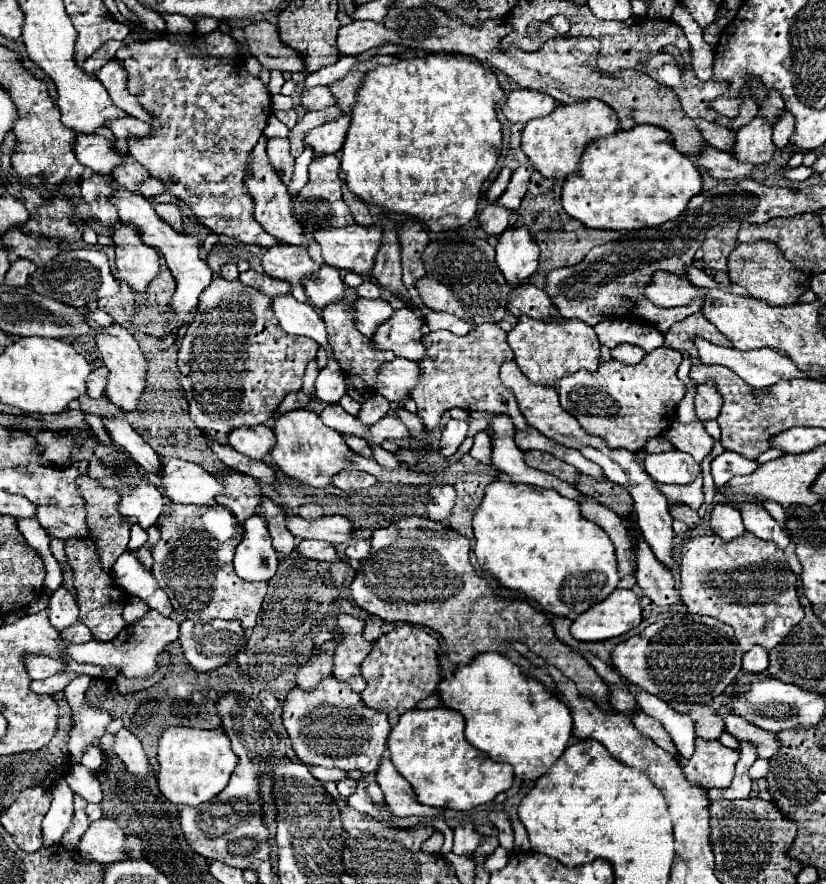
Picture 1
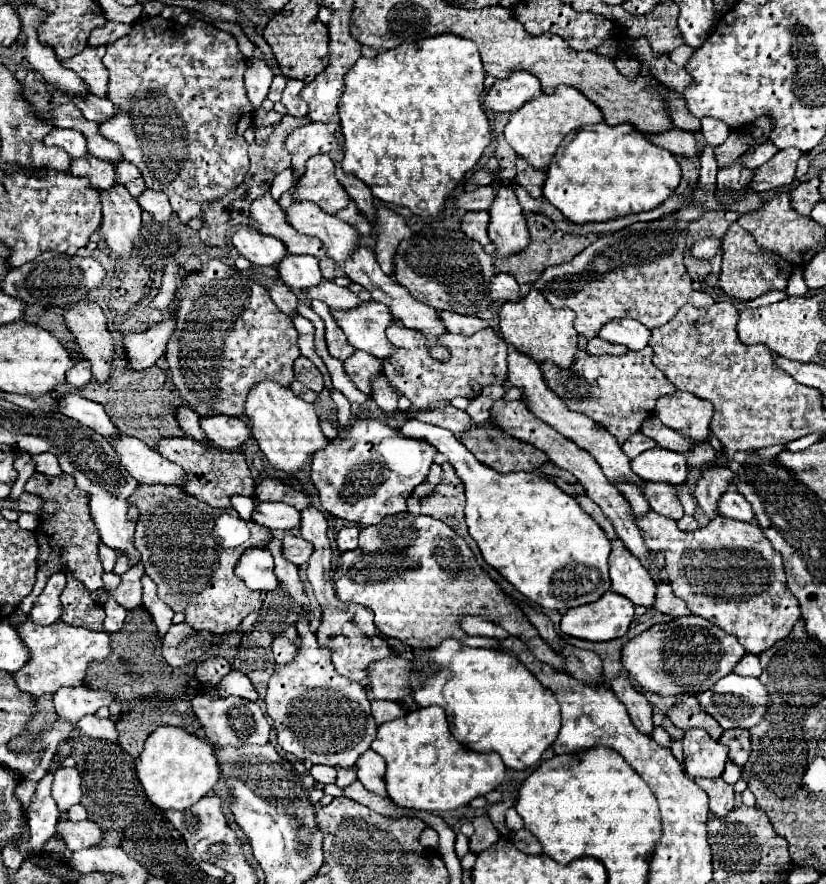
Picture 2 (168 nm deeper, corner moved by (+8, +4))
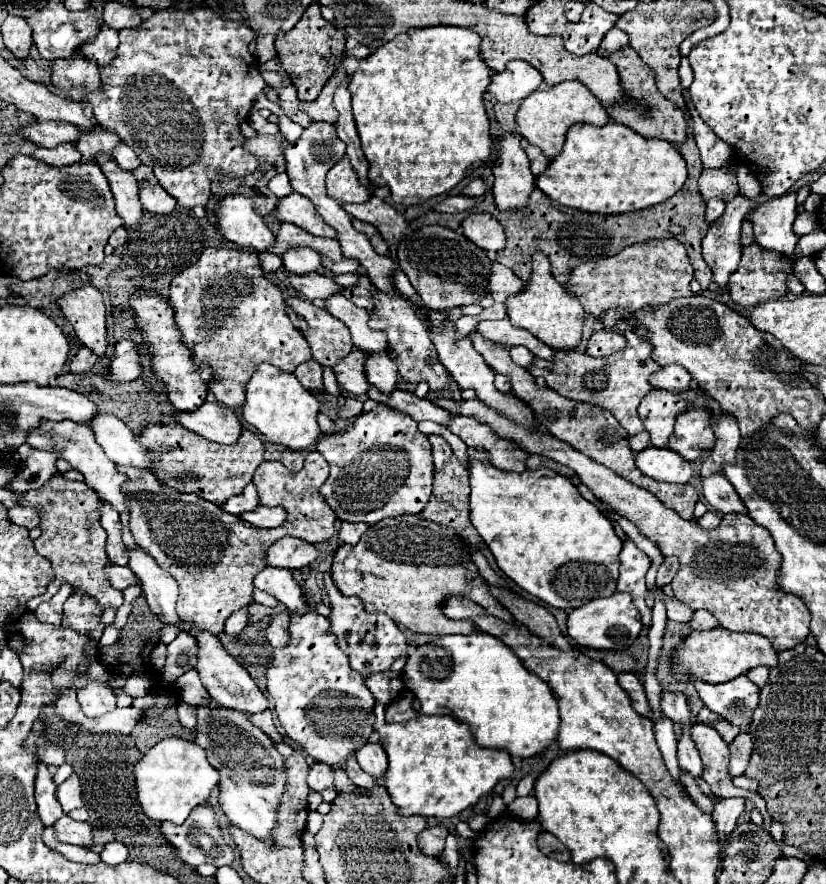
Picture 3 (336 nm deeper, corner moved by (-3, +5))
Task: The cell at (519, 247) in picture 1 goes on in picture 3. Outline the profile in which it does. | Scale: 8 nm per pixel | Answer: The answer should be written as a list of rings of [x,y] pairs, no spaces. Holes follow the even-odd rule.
[[[502,134],[502,142],[494,160],[494,202],[500,212],[526,208],[528,196],[534,190],[534,174],[530,172],[528,156],[520,148],[518,134]]]

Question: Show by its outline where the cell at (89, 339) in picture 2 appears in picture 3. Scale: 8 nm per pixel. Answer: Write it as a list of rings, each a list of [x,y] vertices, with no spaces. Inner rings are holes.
[[[84,284],[82,288],[64,294],[56,304],[74,326],[74,332],[80,342],[90,348],[96,356],[104,358],[108,352],[108,338],[106,308],[102,302],[102,294],[94,286]]]

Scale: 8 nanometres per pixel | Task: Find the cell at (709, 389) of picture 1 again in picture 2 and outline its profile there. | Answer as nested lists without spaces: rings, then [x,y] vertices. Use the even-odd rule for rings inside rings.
[[[675,391],[657,399],[655,415],[669,429],[681,431],[691,445],[699,445],[709,439],[709,421],[713,417],[713,407],[709,401],[701,401],[685,391]]]

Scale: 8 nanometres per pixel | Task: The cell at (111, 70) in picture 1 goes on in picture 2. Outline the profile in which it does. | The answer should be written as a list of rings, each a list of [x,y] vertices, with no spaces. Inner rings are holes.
[[[87,45],[79,55],[71,57],[71,59],[63,59],[61,65],[75,71],[93,95],[107,97],[105,87],[109,81],[107,81],[107,69],[101,63],[103,55],[105,55],[105,45],[101,45],[101,47]]]

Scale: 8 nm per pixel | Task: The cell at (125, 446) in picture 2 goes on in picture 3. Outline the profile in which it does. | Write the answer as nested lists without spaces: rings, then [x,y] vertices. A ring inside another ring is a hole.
[[[98,414],[92,422],[96,442],[102,446],[106,456],[118,466],[134,466],[134,468],[152,468],[152,458],[148,458],[148,450],[136,440],[136,434],[130,432],[128,424],[110,414]]]

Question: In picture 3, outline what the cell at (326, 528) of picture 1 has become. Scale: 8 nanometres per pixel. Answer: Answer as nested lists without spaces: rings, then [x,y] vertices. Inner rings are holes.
[[[258,506],[258,508],[252,510],[252,512],[240,514],[240,518],[246,520],[246,522],[250,522],[252,526],[258,526],[258,528],[278,528],[280,524],[284,524],[286,512],[284,512],[284,508],[280,508],[280,506],[276,506],[276,508]]]

